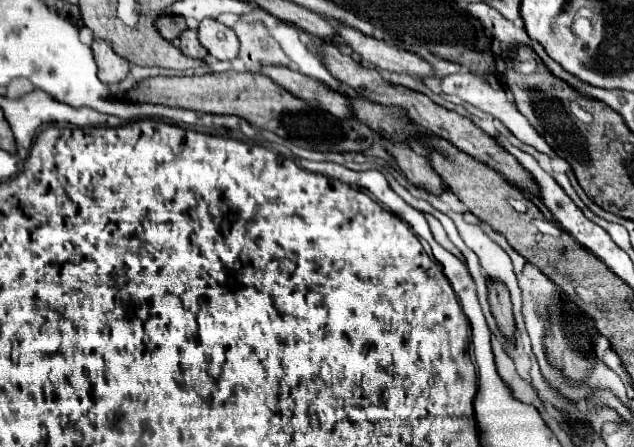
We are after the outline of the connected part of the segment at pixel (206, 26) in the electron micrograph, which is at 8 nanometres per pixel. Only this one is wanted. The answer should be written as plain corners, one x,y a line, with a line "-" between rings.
212,18
200,22
198,40
218,60
232,60
238,56
238,36
234,30

